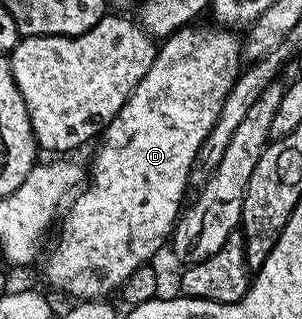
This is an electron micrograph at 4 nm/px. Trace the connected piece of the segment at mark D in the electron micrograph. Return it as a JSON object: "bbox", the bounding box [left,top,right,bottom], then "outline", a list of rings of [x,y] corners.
{"bbox":[43,24,243,300],"outline":[[[212,24],[213,26],[197,25],[183,26],[160,43],[151,68],[147,68],[147,76],[143,76],[143,80],[139,80],[139,84],[133,90],[132,96],[126,100],[123,108],[112,118],[109,125],[105,127],[100,135],[99,141],[96,143],[96,146],[98,146],[97,155],[93,158],[93,170],[91,166],[87,174],[87,185],[80,191],[82,194],[73,203],[71,203],[72,201],[68,203],[68,206],[70,205],[69,211],[67,211],[67,206],[67,209],[64,211],[64,214],[66,213],[65,219],[63,219],[64,214],[60,219],[59,230],[61,226],[61,235],[58,236],[57,243],[50,250],[48,247],[47,253],[43,258],[43,263],[45,262],[45,278],[55,289],[62,290],[65,294],[70,294],[73,300],[105,300],[110,297],[109,293],[112,290],[113,293],[120,291],[128,277],[136,269],[153,260],[151,258],[156,256],[157,249],[164,242],[166,245],[167,239],[173,233],[173,227],[177,225],[177,219],[183,209],[183,203],[186,201],[185,190],[188,191],[190,189],[189,173],[195,164],[195,156],[199,152],[199,148],[203,148],[203,140],[207,140],[211,128],[215,128],[215,120],[219,120],[219,112],[223,112],[223,100],[227,100],[231,88],[237,83],[238,74],[243,70],[243,42],[240,37],[237,39],[233,35],[236,33],[232,29],[220,24]]]}

